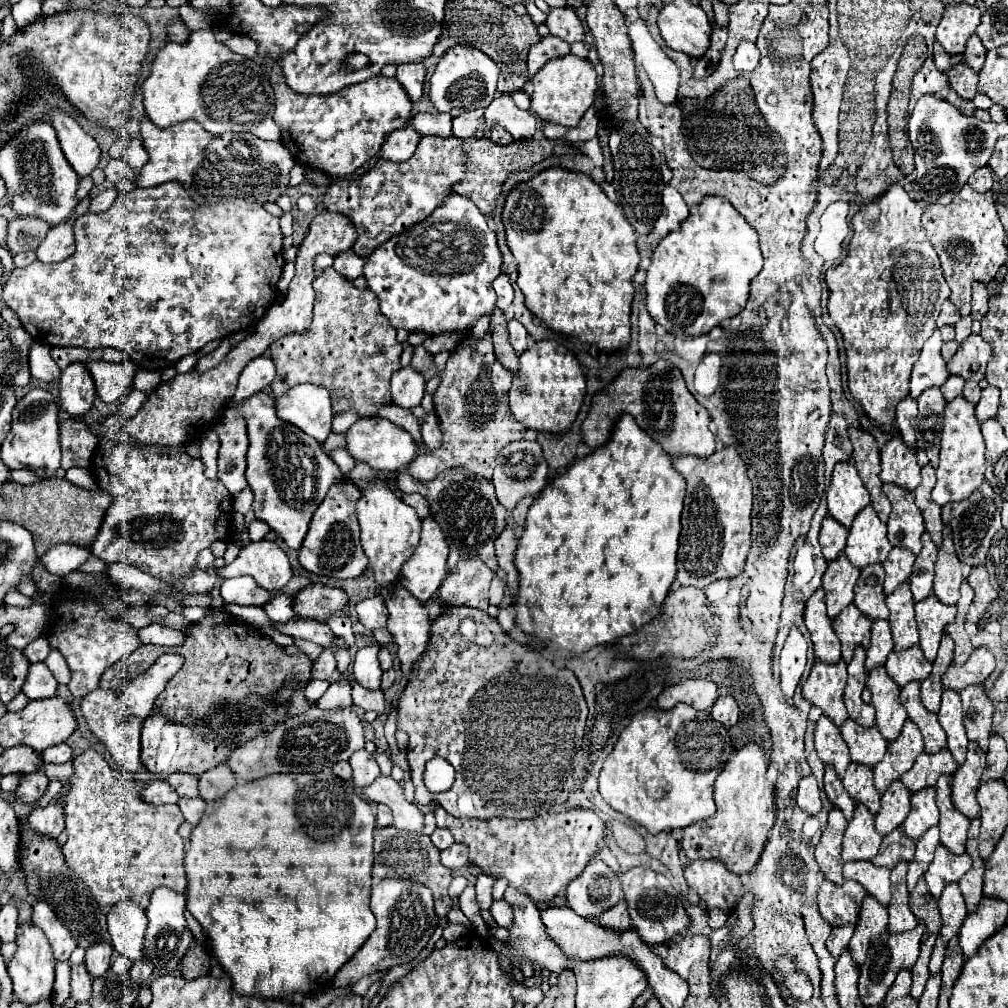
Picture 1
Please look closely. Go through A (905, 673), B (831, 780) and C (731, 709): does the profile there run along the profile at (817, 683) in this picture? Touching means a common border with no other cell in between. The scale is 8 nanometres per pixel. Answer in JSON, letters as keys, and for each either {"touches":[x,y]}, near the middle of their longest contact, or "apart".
{"A":"apart","B":"apart","C":"apart"}

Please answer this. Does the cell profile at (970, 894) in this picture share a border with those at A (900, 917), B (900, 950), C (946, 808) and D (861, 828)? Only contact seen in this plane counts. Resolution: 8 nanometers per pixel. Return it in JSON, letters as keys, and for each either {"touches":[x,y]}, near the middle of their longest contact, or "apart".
{"A":"apart","B":"apart","C":{"touches":[967,835]},"D":"apart"}

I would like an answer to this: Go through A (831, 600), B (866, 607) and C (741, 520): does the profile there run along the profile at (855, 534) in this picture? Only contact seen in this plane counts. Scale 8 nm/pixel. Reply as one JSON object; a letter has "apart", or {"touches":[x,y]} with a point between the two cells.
{"A":{"touches":[851,561]},"B":{"touches":[870,563]},"C":"apart"}

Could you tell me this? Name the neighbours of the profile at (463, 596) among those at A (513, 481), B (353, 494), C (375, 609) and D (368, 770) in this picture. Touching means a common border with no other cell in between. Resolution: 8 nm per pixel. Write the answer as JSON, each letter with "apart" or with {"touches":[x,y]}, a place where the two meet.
{"A":"apart","B":"apart","C":"apart","D":"apart"}

